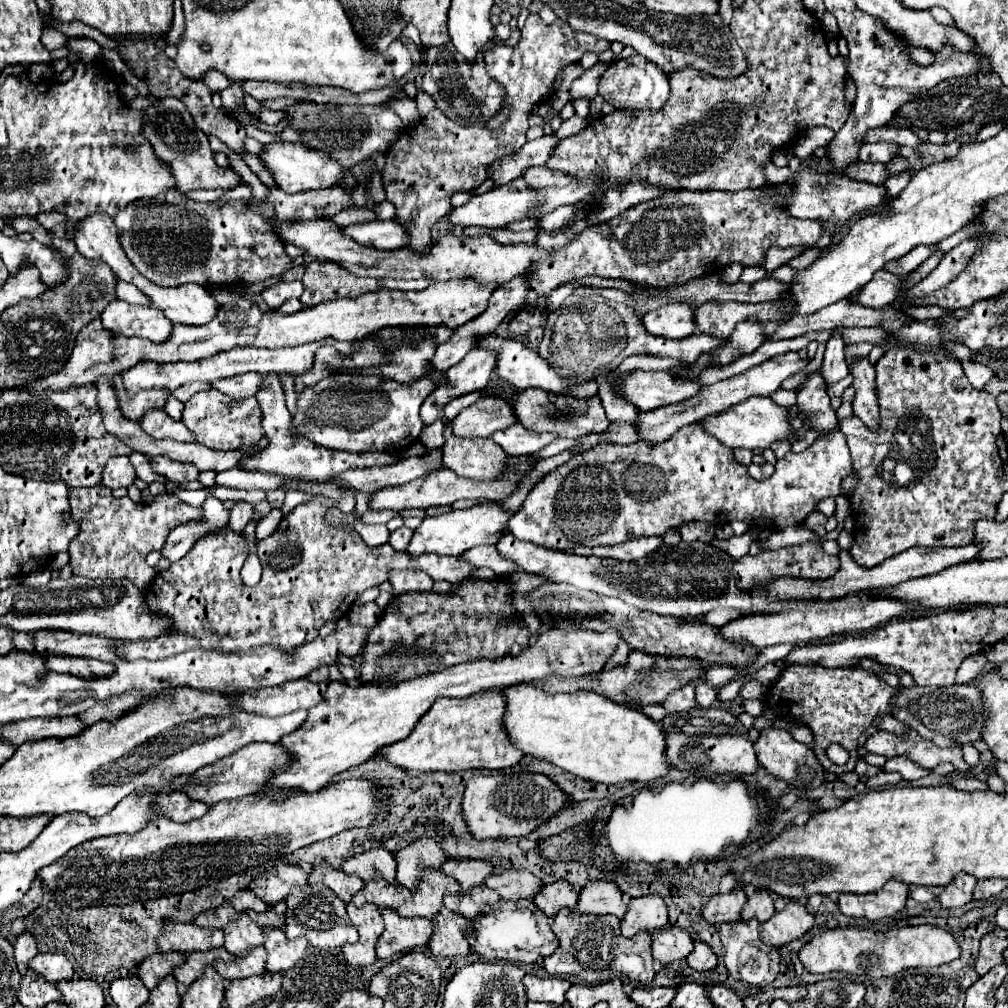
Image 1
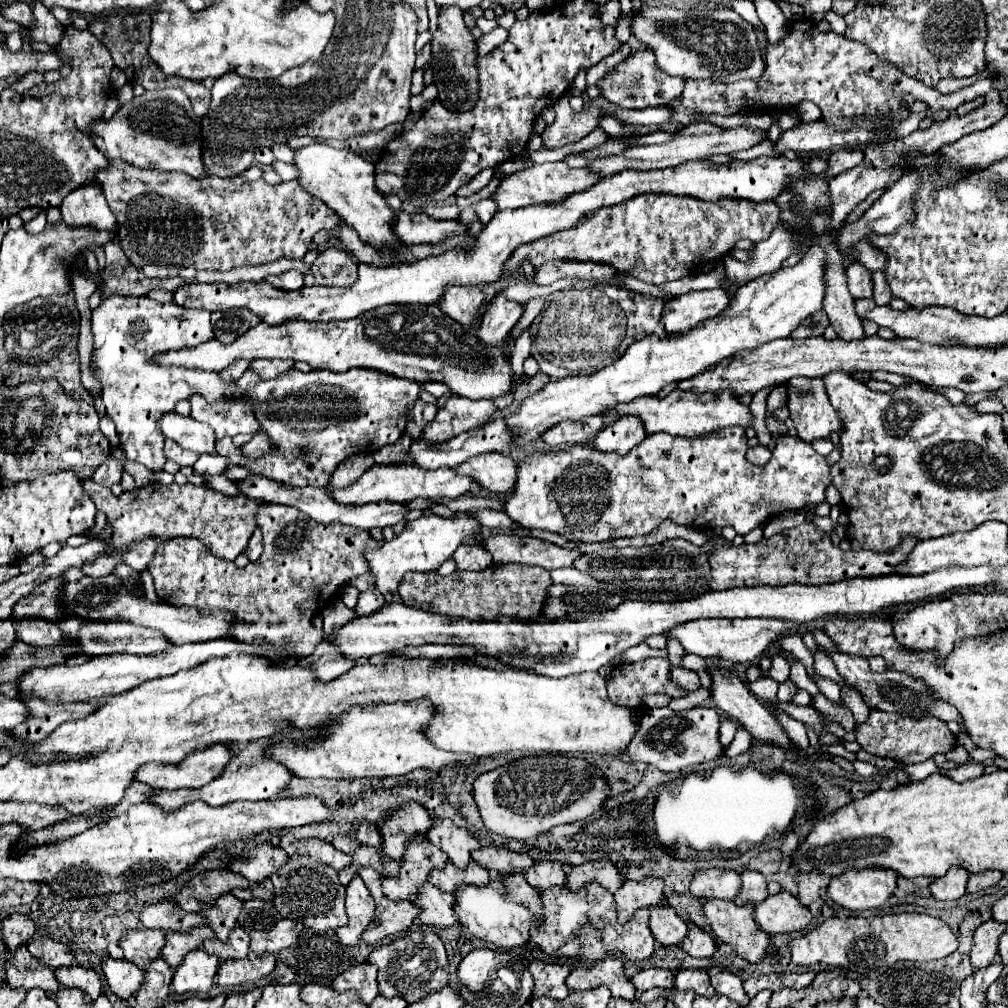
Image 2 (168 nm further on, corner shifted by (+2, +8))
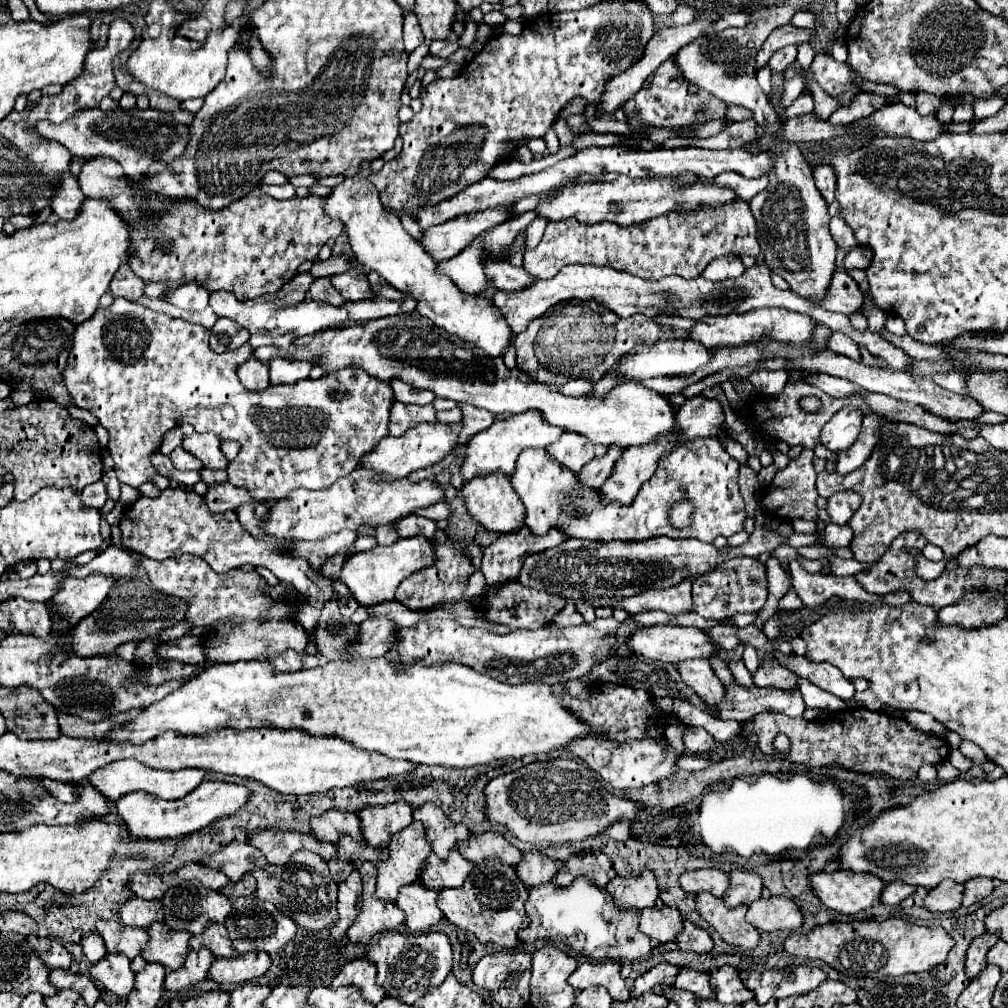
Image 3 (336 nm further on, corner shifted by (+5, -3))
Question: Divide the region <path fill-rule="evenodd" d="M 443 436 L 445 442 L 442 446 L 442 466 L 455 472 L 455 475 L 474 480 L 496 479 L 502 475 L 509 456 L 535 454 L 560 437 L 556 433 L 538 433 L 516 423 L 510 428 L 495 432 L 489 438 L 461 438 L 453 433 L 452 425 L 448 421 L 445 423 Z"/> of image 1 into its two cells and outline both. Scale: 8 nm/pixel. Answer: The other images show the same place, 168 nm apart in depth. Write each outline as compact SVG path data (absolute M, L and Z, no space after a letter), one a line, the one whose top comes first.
M446 421L442 446L442 466L466 479L496 479L502 475L508 458L506 452L491 438L461 438Z
M521 423L512 424L510 428L497 431L490 436L495 444L503 448L508 457L535 454L559 437L556 433L538 433L529 430Z

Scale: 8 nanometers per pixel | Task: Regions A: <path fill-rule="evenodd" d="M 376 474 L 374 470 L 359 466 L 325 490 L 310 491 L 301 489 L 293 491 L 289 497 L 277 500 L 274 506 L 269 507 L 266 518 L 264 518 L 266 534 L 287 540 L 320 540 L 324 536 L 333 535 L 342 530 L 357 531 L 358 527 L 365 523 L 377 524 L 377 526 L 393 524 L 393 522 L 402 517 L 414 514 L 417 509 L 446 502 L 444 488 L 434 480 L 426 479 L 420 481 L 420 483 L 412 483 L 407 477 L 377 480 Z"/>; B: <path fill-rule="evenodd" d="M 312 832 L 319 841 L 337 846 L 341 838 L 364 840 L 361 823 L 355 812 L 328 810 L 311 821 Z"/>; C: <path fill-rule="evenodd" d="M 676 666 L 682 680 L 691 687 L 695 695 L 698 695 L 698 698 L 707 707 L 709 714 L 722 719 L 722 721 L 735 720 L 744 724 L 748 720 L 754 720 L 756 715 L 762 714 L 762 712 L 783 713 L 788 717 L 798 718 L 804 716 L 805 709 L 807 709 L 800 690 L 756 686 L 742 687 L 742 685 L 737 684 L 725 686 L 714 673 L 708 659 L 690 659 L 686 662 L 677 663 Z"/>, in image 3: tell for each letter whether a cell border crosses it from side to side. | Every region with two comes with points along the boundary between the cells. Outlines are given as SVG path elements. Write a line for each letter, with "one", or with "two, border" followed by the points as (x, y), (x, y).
A: one
B: one
C: two, border (727, 686), (725, 698), (718, 706), (719, 717)

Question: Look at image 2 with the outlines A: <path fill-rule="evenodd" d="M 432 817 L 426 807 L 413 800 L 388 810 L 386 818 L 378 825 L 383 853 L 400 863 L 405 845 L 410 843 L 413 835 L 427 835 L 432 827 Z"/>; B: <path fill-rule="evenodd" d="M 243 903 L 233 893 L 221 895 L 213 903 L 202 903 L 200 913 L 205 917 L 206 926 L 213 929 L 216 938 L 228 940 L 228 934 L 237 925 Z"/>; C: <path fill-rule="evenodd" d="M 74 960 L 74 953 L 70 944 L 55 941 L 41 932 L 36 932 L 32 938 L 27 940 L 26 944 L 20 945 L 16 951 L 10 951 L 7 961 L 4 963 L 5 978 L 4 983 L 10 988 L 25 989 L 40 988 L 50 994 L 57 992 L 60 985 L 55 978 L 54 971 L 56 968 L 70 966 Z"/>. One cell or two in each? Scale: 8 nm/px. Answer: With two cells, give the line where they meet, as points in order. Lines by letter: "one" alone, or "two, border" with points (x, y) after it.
A: one
B: one
C: two, border (26, 944), (28, 951), (46, 963), (53, 971)

